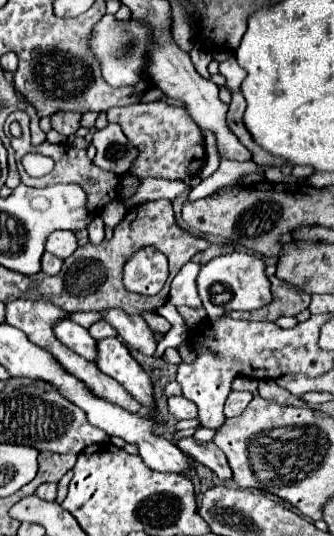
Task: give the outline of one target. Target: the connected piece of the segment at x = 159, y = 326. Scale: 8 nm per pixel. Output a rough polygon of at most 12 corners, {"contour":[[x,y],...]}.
{"contour":[[146,312],[142,318],[154,332],[166,334],[170,322],[158,314]]}

